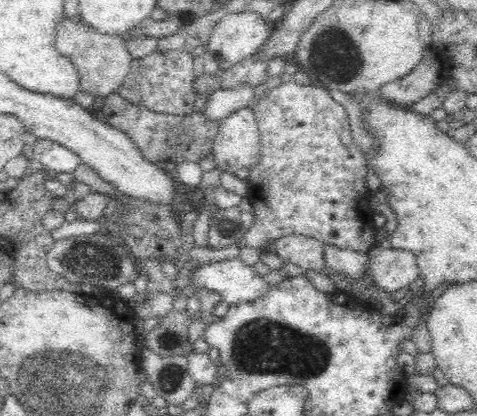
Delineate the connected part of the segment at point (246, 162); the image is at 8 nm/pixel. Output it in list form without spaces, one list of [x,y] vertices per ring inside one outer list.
[[[251,106],[240,108],[219,122],[213,155],[222,172],[248,180],[252,166],[260,160],[260,133]]]

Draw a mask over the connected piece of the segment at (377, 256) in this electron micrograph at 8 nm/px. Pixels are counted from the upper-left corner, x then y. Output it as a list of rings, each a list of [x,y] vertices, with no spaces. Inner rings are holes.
[[[385,245],[376,246],[368,256],[374,282],[386,293],[408,289],[419,278],[419,267],[412,252]]]

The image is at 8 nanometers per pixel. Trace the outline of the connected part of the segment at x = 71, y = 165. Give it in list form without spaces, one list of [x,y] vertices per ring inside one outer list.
[[[37,139],[32,147],[31,158],[41,162],[44,171],[73,173],[81,164],[78,154],[50,139]]]

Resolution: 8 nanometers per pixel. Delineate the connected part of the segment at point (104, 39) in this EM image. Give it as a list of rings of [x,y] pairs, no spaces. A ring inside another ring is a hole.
[[[64,16],[56,24],[57,36],[55,47],[60,54],[71,59],[79,74],[79,90],[88,92],[98,98],[106,98],[108,94],[116,93],[122,86],[126,74],[130,70],[133,58],[122,37],[101,35],[92,27],[84,24],[82,19]]]

